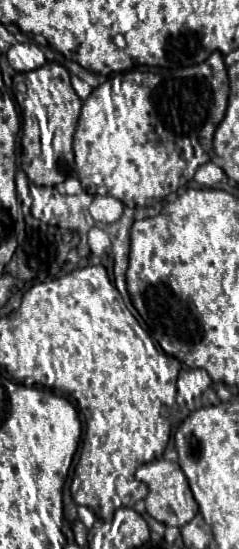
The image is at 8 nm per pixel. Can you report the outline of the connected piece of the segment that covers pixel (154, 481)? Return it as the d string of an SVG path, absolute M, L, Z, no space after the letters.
M159 458L155 462L147 462L137 470L135 478L139 482L147 484L147 488L149 488L149 492L145 496L145 506L147 506L147 514L153 516L155 520L159 520L167 526L181 528L199 512L199 506L191 494L187 478L185 478L185 474L177 462L169 462L165 458Z

